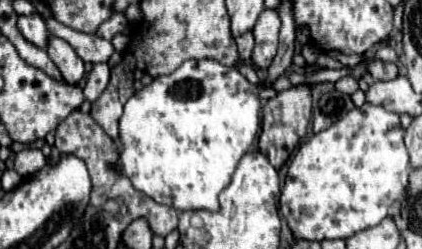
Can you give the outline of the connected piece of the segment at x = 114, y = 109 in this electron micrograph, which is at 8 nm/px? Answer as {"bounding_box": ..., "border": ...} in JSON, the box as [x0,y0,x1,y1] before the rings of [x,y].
{"bounding_box":[91,86,121,142],"border":[[[109,86],[107,90],[93,102],[91,108],[93,120],[105,130],[107,136],[111,136],[115,142],[119,140],[119,118],[121,118],[121,106],[117,102],[117,96],[109,96]]]}

